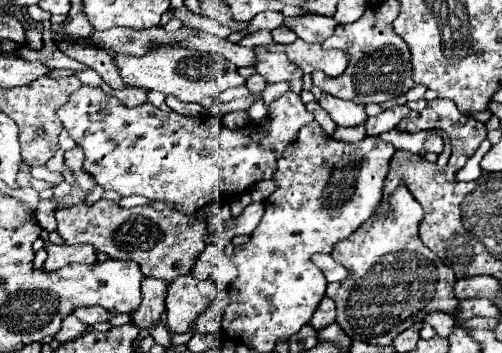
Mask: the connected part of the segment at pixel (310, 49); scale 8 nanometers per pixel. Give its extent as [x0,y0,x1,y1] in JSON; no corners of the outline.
[266,38,348,76]

